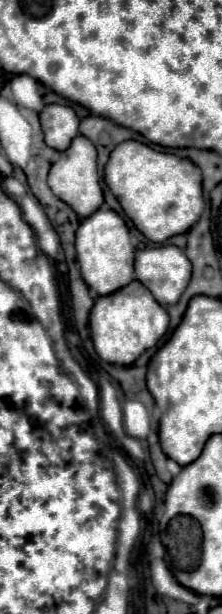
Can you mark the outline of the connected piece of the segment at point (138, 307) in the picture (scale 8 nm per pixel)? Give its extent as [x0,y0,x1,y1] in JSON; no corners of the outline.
[89,281,167,365]

